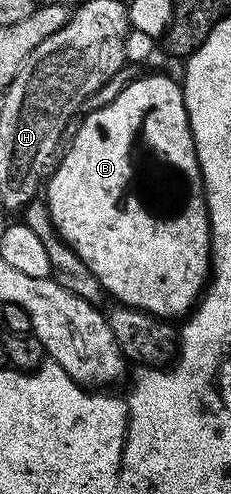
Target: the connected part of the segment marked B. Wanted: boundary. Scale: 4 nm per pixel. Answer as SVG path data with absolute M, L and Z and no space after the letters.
M145 75L142 79L133 79L110 103L97 107L77 127L73 140L64 148L60 156L61 164L52 168L47 182L43 187L43 202L49 206L54 229L61 234L61 240L95 273L95 277L106 292L114 295L118 304L126 307L136 307L138 311L148 311L151 315L160 315L166 321L176 320L176 315L185 317L196 308L203 292L211 278L211 256L213 253L213 238L209 232L209 210L205 200L205 186L201 180L199 157L193 140L191 121L185 104L185 93L180 82L177 83L169 75Z

